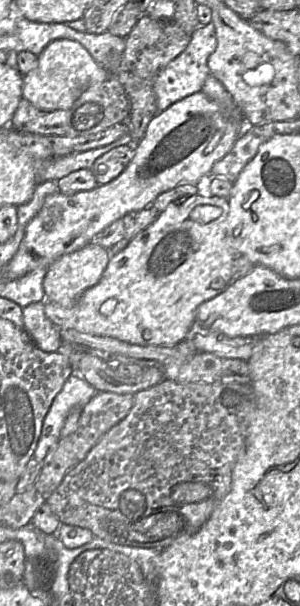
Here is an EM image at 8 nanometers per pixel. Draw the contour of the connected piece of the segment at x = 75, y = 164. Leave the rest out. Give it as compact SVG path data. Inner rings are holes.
M124 137L105 147L53 158L40 169L45 170L45 180L57 181L78 170L90 169L95 160L103 154L106 154L120 146L132 146L131 144L134 144L131 137Z

